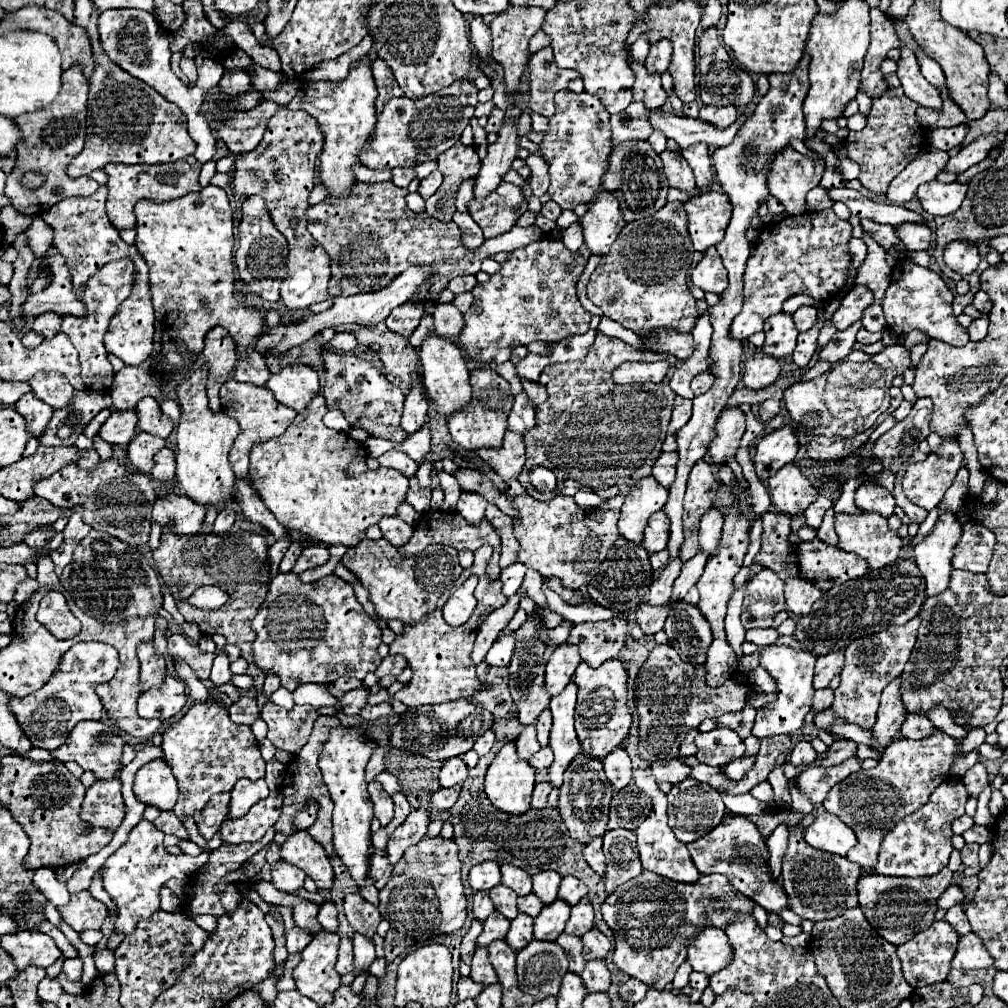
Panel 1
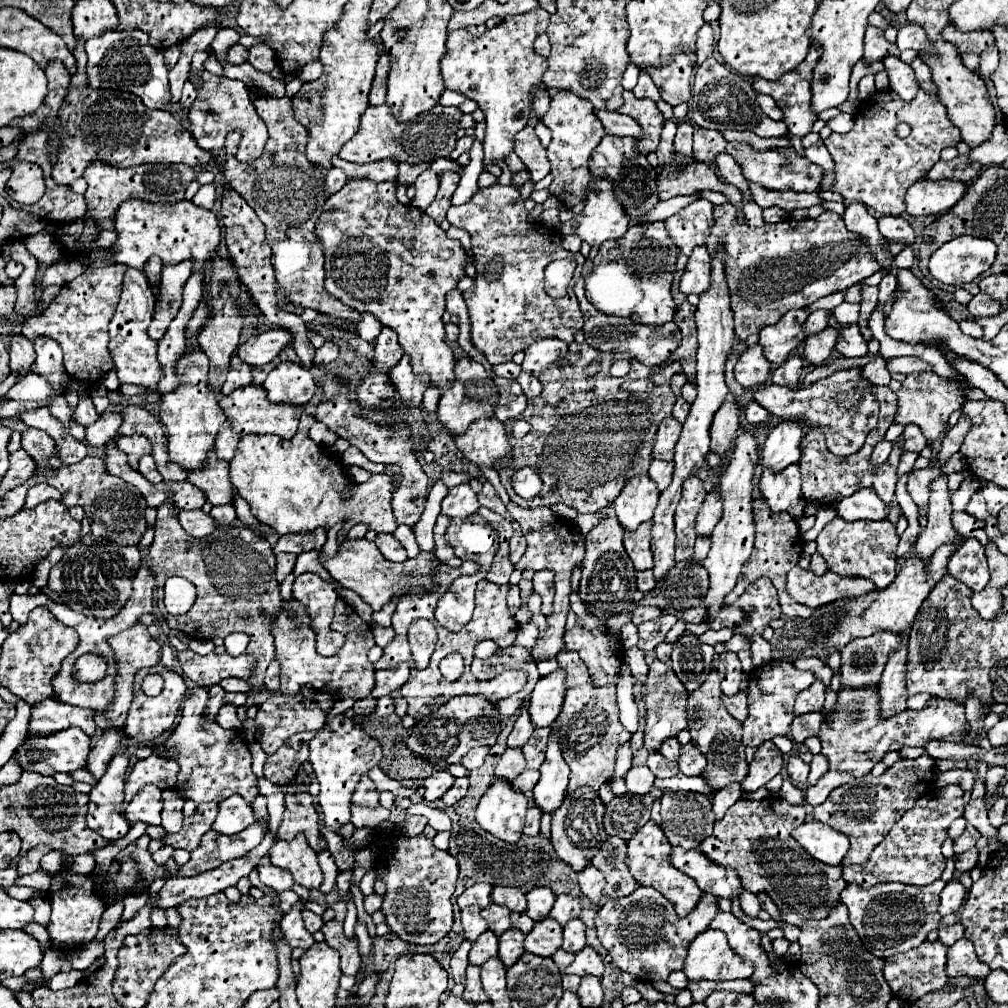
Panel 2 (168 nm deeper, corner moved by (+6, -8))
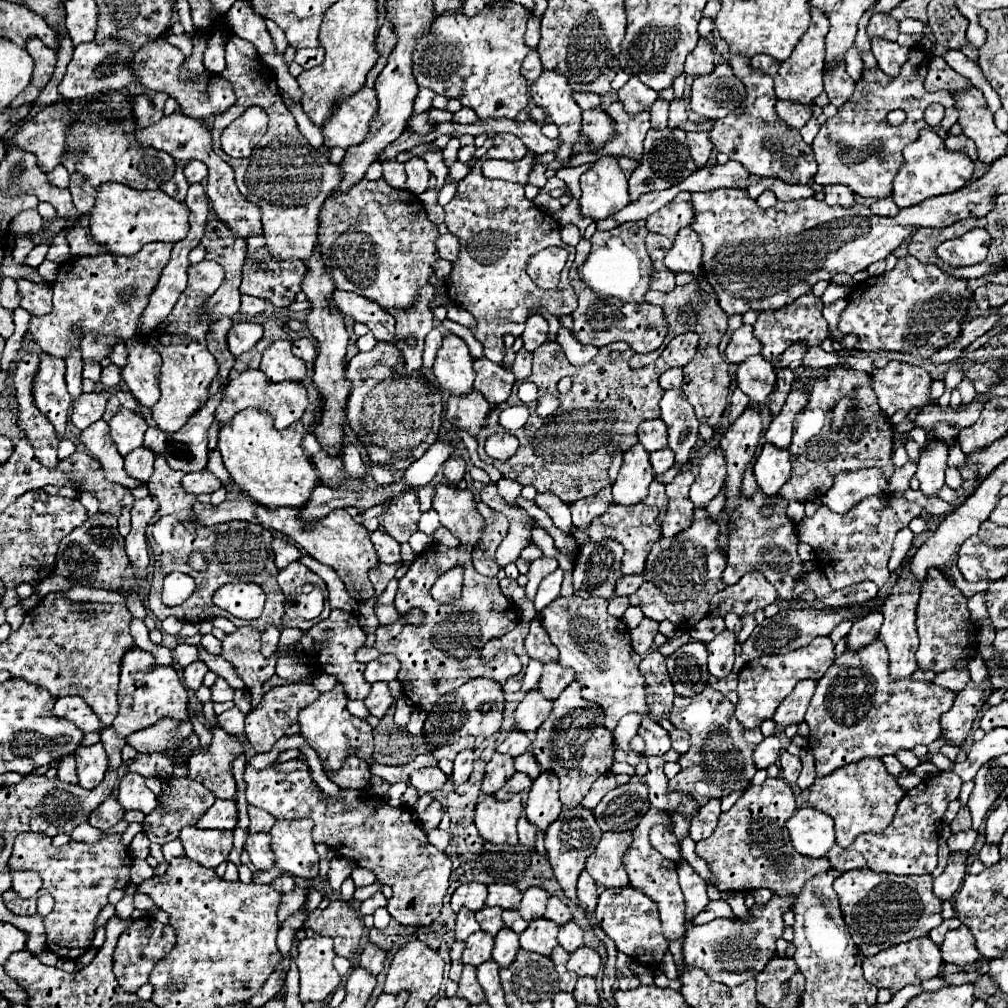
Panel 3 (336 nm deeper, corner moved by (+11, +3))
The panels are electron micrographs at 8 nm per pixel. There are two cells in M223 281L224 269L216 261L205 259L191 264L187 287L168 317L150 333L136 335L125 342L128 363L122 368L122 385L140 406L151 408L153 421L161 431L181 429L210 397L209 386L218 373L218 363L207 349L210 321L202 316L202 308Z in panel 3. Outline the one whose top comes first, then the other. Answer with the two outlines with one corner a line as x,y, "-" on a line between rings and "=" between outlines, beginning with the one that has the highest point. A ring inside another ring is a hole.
205,259
200,263
191,264
187,287
179,296
171,313
159,325
154,326
150,333
139,335
143,344
154,348
154,352
162,357
158,377
161,397
151,408
153,421
161,431
175,432
181,429
186,420
210,397
209,386
218,373
218,363
207,349
206,335
210,321
202,316
202,308
223,281
224,269
216,261
=
139,335
125,342
128,351
128,363
122,368
123,387
135,397
139,405
153,408
161,397
158,377
162,357
154,348
143,344

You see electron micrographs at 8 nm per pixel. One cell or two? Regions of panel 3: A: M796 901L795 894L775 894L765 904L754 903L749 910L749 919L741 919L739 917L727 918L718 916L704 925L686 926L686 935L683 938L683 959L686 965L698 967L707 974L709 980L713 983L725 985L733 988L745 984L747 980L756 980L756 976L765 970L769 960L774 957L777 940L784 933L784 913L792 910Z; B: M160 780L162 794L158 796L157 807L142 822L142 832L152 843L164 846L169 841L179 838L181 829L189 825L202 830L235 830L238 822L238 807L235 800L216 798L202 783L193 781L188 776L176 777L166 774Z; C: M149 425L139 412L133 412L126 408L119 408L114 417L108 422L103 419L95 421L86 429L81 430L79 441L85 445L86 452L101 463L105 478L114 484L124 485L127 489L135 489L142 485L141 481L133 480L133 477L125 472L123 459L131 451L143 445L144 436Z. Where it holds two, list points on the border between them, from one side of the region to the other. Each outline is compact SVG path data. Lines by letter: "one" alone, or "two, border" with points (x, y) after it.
A: one
B: two, border (216, 798), (205, 812), (194, 825)
C: two, border (108, 422), (109, 438), (123, 458)

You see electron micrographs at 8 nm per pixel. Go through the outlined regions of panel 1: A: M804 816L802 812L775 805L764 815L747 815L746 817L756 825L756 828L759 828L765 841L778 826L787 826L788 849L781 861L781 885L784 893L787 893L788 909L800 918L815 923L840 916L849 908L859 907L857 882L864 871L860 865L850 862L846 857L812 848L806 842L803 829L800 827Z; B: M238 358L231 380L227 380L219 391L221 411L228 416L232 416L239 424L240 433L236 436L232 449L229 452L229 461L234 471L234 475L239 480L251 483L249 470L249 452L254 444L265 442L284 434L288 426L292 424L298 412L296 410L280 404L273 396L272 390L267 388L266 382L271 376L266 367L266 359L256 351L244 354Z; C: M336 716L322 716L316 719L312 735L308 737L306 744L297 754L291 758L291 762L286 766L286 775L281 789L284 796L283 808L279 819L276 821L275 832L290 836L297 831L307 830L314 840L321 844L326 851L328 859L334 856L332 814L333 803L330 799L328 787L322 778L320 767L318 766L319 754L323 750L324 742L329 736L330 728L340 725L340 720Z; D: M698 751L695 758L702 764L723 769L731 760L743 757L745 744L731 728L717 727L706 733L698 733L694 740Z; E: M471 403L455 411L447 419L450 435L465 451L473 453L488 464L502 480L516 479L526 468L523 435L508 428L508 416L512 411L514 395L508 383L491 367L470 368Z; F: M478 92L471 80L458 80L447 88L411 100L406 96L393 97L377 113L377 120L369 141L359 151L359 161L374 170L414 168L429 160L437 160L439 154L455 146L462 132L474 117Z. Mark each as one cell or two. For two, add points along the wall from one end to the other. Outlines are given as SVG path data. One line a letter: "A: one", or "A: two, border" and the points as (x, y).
A: one
B: two, border (232, 379), (248, 382), (264, 386)
C: two, border (307, 829), (316, 817), (316, 804), (311, 801), (291, 819), (291, 823), (297, 830)
D: one
E: two, border (509, 430), (502, 437), (502, 443), (497, 447), (479, 447), (472, 452)
F: one

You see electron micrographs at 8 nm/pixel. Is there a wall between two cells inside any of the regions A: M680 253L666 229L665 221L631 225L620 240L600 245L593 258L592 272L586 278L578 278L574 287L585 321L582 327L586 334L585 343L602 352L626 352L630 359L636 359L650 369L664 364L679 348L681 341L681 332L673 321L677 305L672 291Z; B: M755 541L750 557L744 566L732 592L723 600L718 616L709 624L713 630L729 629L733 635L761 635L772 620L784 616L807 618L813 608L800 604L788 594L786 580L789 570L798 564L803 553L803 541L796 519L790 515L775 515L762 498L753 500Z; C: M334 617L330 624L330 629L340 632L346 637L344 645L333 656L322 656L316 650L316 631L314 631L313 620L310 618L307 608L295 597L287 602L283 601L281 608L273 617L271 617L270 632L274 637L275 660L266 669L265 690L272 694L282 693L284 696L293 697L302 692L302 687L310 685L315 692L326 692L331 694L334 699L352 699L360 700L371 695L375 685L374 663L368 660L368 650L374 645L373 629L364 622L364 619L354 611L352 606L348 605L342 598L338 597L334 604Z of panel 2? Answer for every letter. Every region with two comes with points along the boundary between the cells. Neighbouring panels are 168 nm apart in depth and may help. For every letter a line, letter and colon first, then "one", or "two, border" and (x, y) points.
A: two, border (585, 278), (585, 298), (603, 313), (648, 326), (672, 321)
B: two, border (723, 605), (734, 601), (757, 577), (765, 576), (777, 592), (783, 613)
C: two, border (275, 658), (279, 667), (279, 693)

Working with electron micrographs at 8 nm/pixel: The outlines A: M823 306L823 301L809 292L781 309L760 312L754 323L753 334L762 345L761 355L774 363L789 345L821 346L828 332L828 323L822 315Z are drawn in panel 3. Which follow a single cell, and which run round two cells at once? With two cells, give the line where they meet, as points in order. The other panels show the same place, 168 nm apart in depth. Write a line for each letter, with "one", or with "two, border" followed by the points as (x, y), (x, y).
A: one

